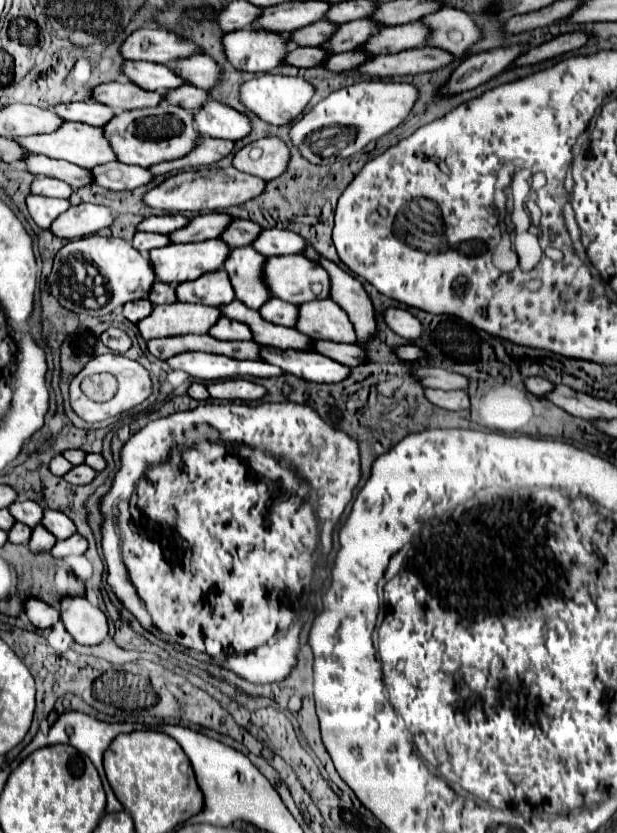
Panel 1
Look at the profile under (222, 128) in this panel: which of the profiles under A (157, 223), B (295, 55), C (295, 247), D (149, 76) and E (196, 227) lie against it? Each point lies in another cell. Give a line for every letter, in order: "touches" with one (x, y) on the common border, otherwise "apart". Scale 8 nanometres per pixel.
A: apart
B: apart
C: apart
D: apart
E: apart

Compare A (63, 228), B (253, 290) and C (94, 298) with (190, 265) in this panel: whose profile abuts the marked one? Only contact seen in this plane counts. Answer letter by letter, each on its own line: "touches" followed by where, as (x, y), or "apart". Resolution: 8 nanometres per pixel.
A: apart
B: touches (226, 259)
C: touches (152, 267)

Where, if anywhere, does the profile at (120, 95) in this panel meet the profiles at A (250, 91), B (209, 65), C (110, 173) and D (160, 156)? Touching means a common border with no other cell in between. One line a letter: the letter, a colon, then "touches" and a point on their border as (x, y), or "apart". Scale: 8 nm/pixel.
A: apart
B: apart
C: apart
D: touches (140, 108)

